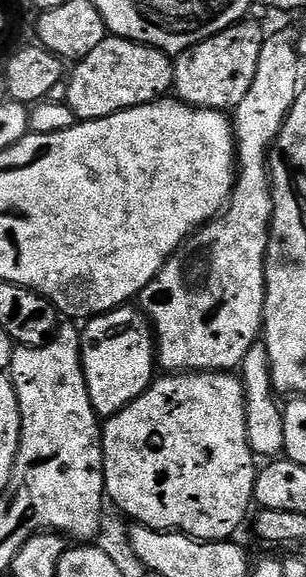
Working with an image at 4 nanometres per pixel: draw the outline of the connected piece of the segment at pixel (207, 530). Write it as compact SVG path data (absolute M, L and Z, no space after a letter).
M188 372L185 374L166 374L155 379L144 394L124 406L115 416L102 424L102 453L104 454L104 474L106 475L107 497L122 512L127 512L131 521L143 524L157 532L183 532L196 540L230 540L233 532L251 515L254 504L254 477L256 457L250 449L246 433L246 392L242 389L241 379L230 372Z

